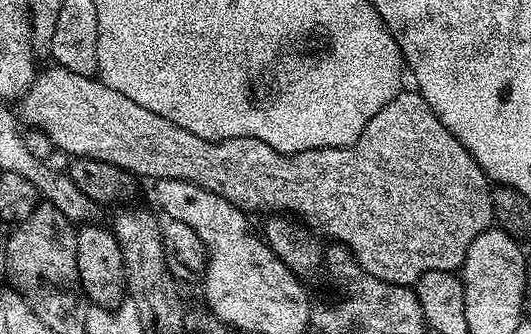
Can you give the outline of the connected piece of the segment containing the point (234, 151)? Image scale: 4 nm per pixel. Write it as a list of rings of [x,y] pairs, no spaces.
[[[49,65],[46,71],[38,70],[36,72],[33,82],[29,84],[29,88],[25,90],[25,94],[19,100],[19,106],[21,106],[22,119],[20,122],[26,128],[45,131],[47,137],[51,137],[53,146],[58,152],[66,151],[69,157],[79,159],[107,161],[119,169],[131,172],[135,177],[146,175],[150,181],[159,179],[187,181],[191,185],[199,185],[201,191],[223,197],[228,203],[246,213],[265,211],[264,213],[284,213],[286,216],[296,217],[318,236],[324,237],[326,240],[329,238],[329,241],[333,243],[342,243],[355,257],[355,261],[359,261],[359,265],[363,265],[363,269],[367,273],[371,273],[371,277],[379,277],[379,281],[387,281],[395,285],[407,287],[416,284],[417,279],[423,277],[423,273],[428,271],[456,272],[465,263],[467,249],[471,249],[471,241],[475,241],[475,237],[479,237],[484,231],[490,230],[493,223],[493,206],[491,205],[493,193],[489,176],[475,161],[475,157],[471,157],[468,149],[450,133],[447,125],[443,125],[443,121],[439,121],[439,117],[435,117],[431,105],[427,105],[425,98],[415,89],[402,89],[395,98],[387,101],[387,105],[383,105],[383,109],[379,109],[379,113],[375,113],[375,117],[371,117],[371,121],[367,121],[367,129],[363,129],[361,136],[350,147],[320,147],[310,151],[300,151],[294,155],[279,153],[258,139],[195,137],[195,133],[187,133],[187,129],[179,129],[179,125],[167,121],[167,117],[159,117],[159,113],[151,113],[151,109],[143,109],[143,105],[135,105],[135,101],[131,101],[131,97],[123,97],[123,93],[115,93],[115,89],[111,89],[93,75],[71,73],[71,69],[56,65]]]

